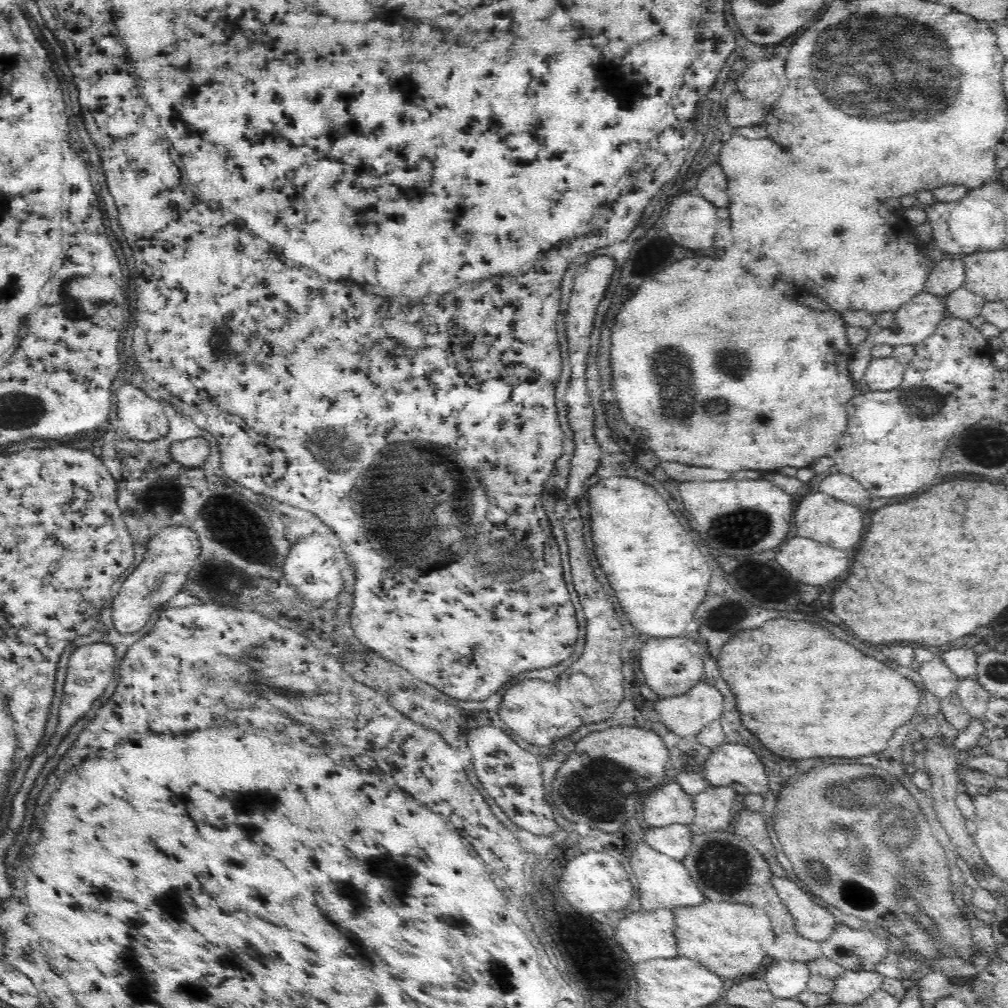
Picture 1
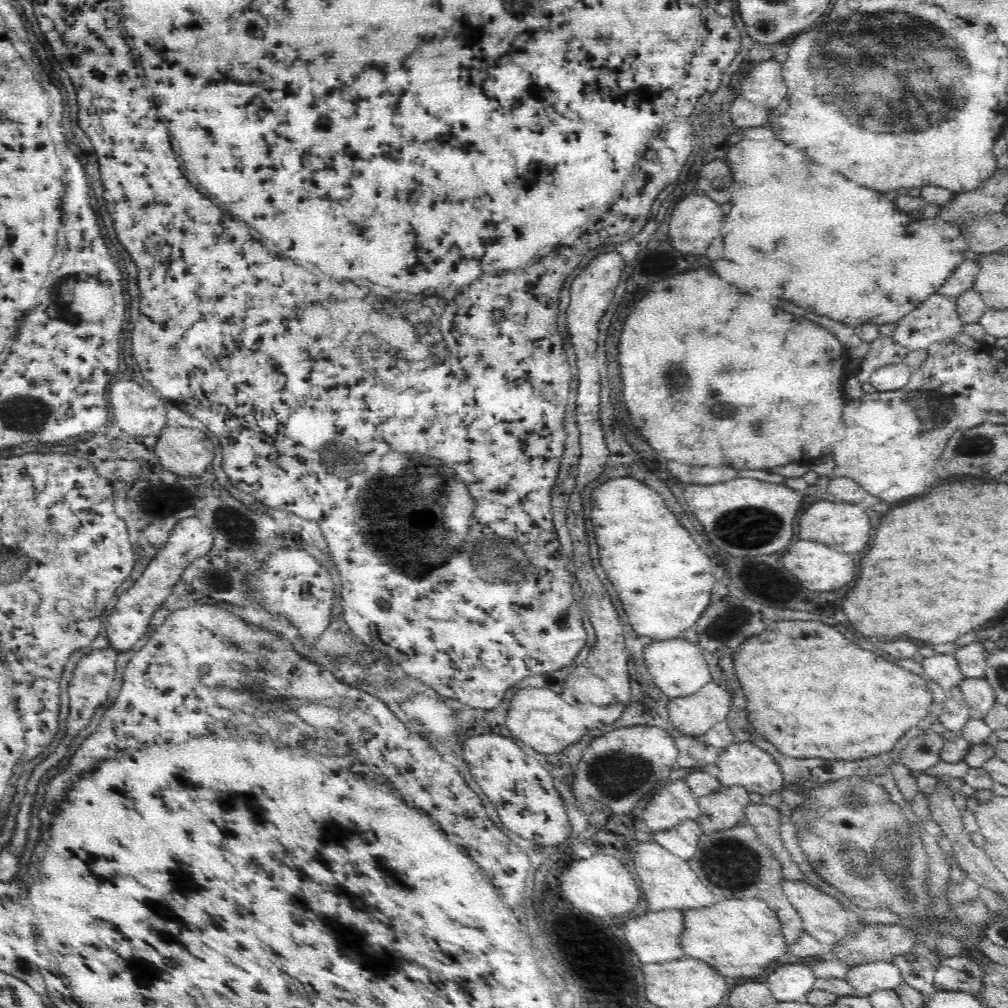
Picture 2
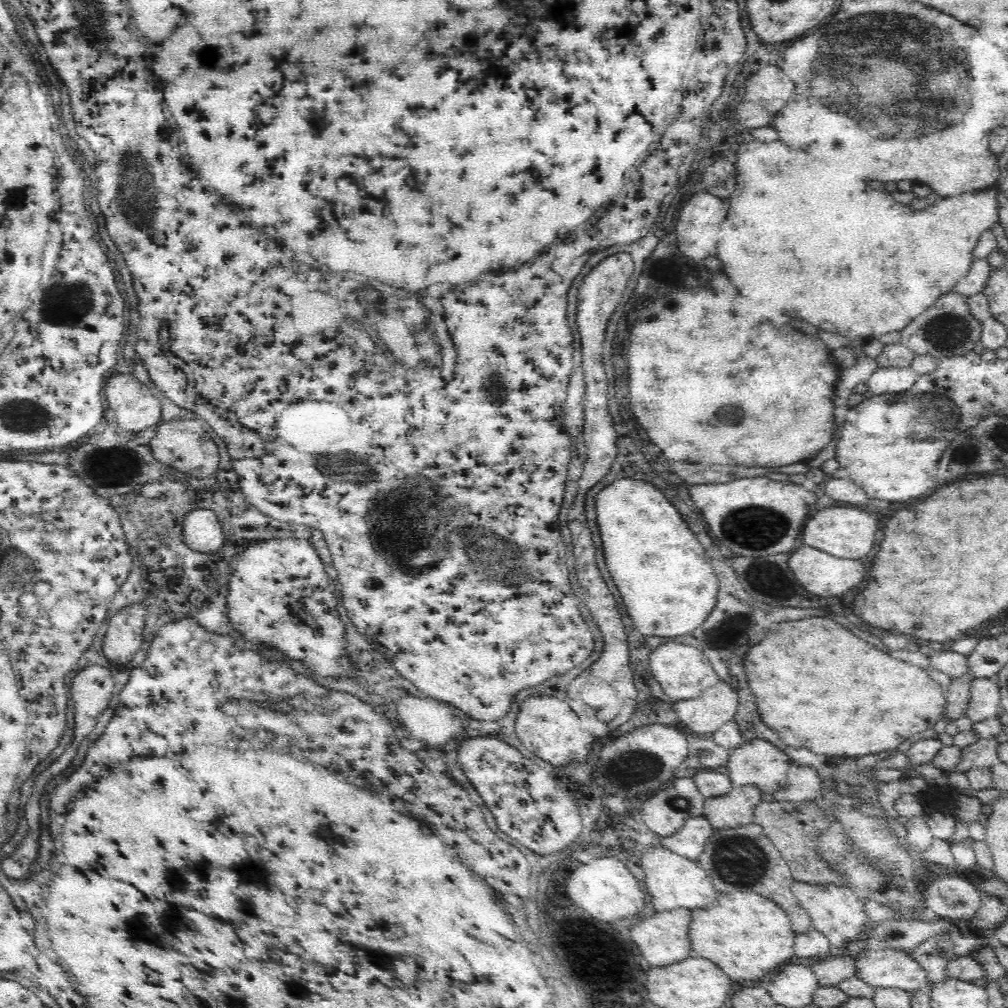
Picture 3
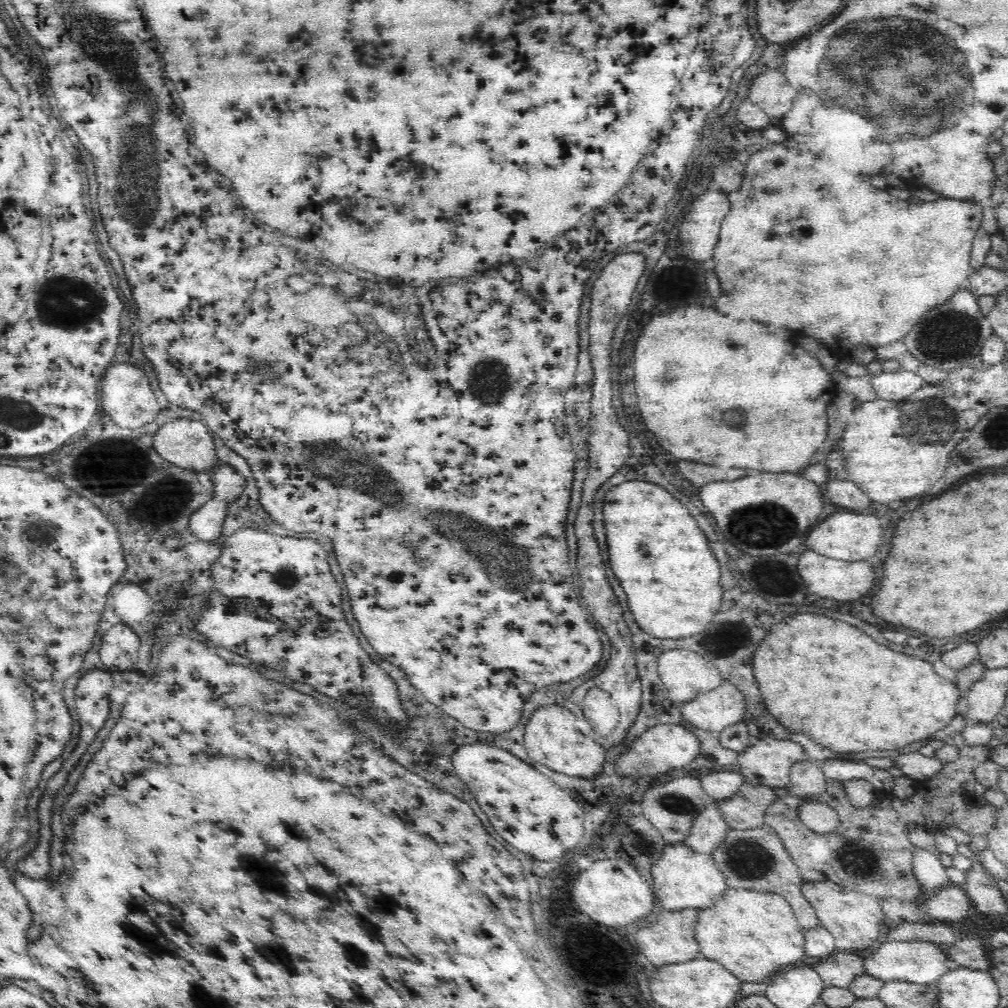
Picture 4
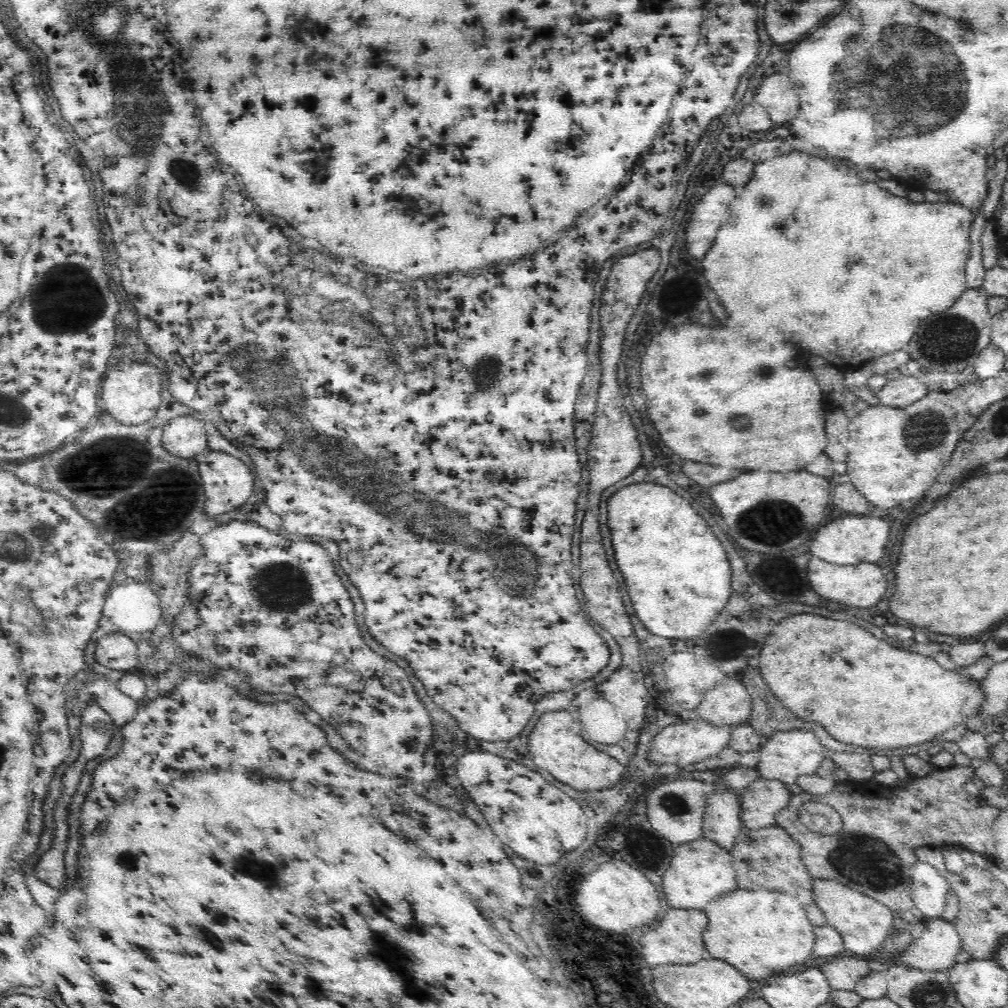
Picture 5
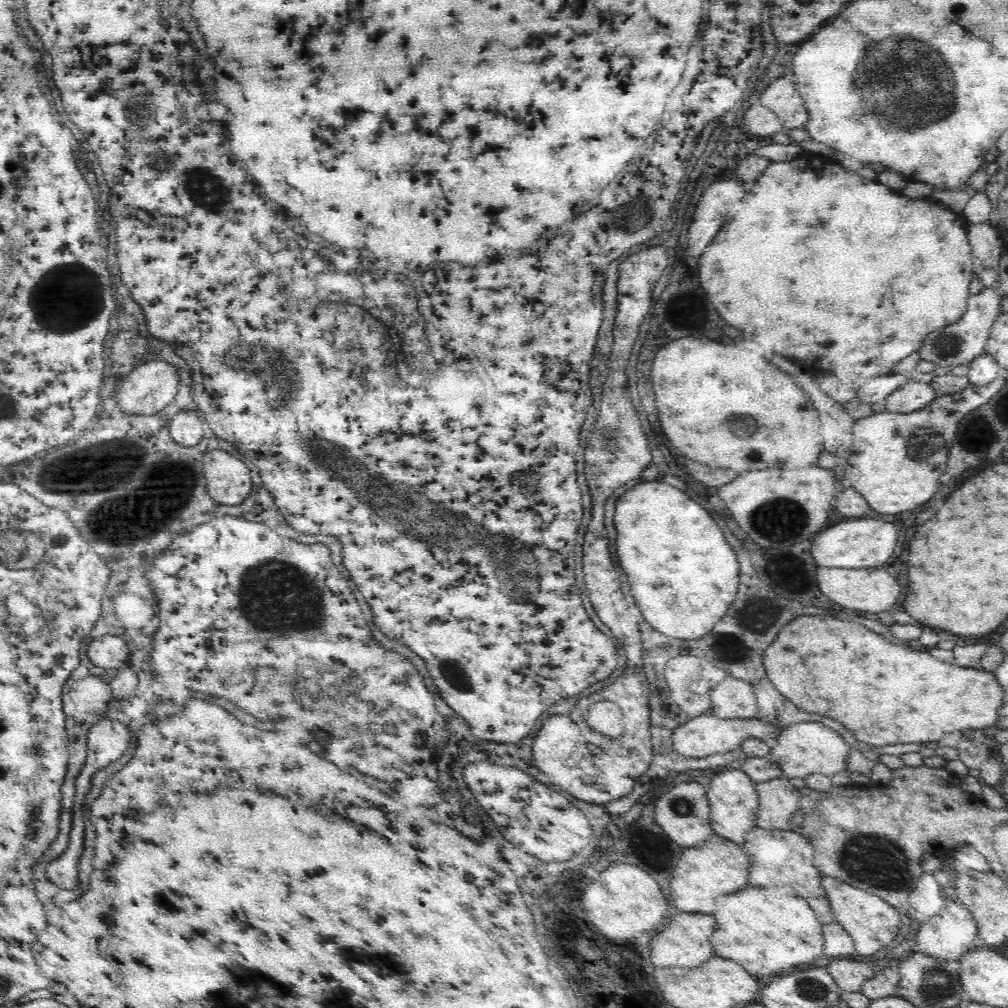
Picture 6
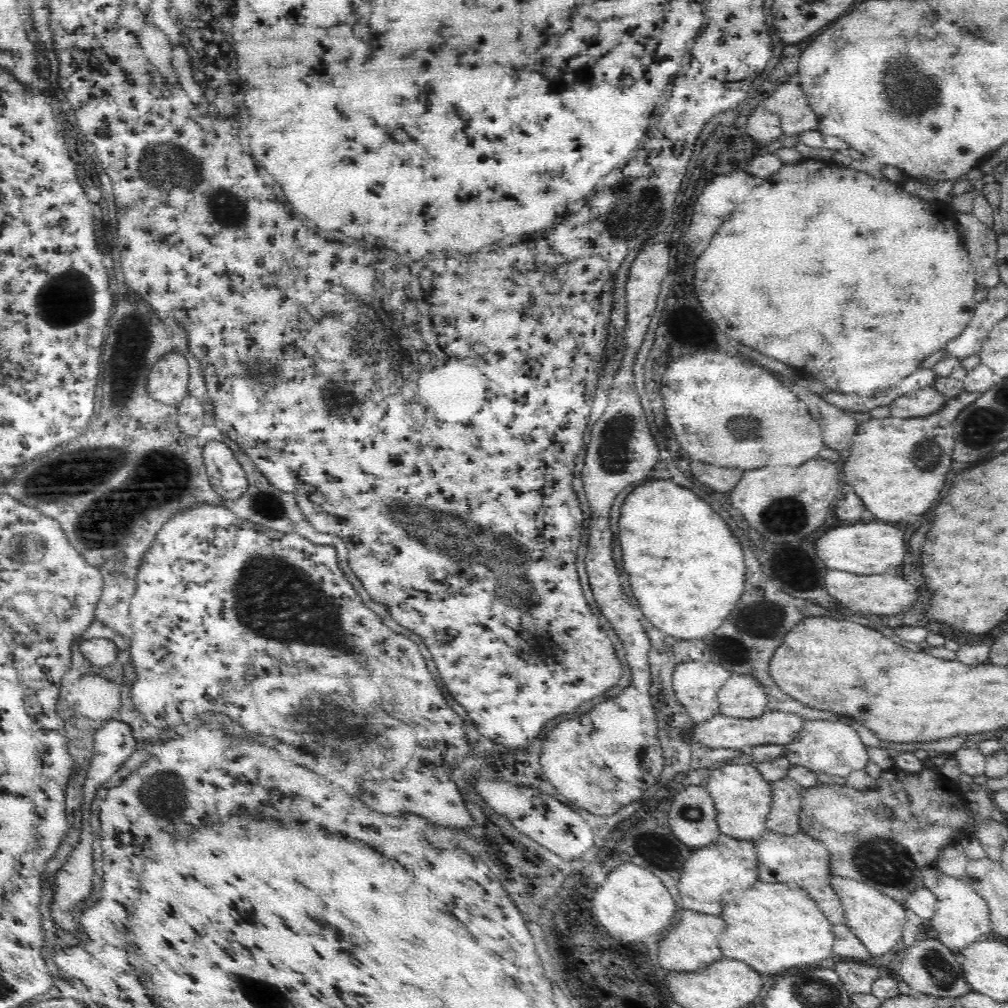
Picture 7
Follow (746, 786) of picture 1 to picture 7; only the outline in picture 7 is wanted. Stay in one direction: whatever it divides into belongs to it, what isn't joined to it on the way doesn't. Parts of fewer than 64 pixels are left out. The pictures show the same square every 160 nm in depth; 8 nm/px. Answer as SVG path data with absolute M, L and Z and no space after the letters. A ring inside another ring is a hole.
M804 720L794 740L783 748L783 757L792 766L802 766L812 772L823 772L832 778L843 776L847 778L854 770L864 769L869 761L866 746L862 743L857 730L843 722Z

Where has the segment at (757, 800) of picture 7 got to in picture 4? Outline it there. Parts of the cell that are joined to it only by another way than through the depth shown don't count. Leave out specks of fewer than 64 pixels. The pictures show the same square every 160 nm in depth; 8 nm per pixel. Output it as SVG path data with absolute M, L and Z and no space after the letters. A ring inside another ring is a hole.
M710 802L704 810L691 822L690 834L683 840L683 844L696 854L710 855L723 841L726 831L730 829L722 815Z

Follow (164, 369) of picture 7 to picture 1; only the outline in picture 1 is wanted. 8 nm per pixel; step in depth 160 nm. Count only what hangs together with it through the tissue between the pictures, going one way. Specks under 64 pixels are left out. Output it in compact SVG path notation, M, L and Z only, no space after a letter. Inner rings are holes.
M130 384L118 390L118 418L134 440L152 442L169 432L169 418L163 409L163 401Z

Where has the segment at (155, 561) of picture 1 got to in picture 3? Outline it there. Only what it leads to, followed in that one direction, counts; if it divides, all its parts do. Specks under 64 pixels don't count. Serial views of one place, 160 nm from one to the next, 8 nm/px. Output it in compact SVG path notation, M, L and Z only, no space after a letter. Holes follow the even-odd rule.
M194 509L181 524L183 544L190 550L211 553L223 545L223 530L213 510ZM144 600L134 601L134 604L124 606L112 615L103 640L106 658L124 664L140 650L148 614L147 605Z

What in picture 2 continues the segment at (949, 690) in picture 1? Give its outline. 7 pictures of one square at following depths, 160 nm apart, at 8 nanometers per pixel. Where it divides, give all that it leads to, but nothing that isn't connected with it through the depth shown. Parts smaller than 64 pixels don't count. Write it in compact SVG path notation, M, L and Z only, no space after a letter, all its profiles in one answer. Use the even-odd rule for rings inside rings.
M936 653L930 658L925 658L921 665L923 676L927 676L927 678L936 682L946 692L955 686L959 686L965 679L958 668L954 653Z

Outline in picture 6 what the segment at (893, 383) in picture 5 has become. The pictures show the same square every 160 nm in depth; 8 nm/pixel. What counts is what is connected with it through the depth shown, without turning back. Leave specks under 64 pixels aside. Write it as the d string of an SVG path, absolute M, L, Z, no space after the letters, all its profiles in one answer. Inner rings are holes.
M908 380L885 398L885 410L906 413L926 406L936 397L935 390L928 383Z

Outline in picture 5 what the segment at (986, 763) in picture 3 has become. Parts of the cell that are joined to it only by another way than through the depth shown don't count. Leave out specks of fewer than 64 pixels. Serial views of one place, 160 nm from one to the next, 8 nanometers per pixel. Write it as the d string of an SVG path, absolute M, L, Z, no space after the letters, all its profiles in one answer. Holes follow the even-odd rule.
M969 764L954 765L944 769L937 768L931 775L922 776L922 778L910 776L908 784L904 787L897 784L888 787L870 780L866 784L866 790L837 783L825 795L813 795L803 791L800 794L792 794L787 805L775 814L775 825L783 828L788 836L799 844L799 857L813 879L834 880L885 904L890 910L898 912L899 916L906 915L915 905L911 895L913 890L910 872L910 865L917 861L914 847L926 845L939 847L945 841L952 841L993 860L995 846L992 825L1002 810L968 793L964 784L972 780L974 775L975 769ZM810 801L828 803L840 812L844 819L844 826L838 834L834 836L816 834L799 821L798 808Z

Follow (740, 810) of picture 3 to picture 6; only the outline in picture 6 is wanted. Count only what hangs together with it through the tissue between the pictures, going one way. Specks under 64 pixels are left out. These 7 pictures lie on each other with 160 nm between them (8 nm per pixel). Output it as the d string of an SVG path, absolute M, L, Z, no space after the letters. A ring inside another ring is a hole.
M782 776L757 784L755 786L755 794L757 794L755 826L764 830L789 829L789 818L799 804L798 790L789 779Z

